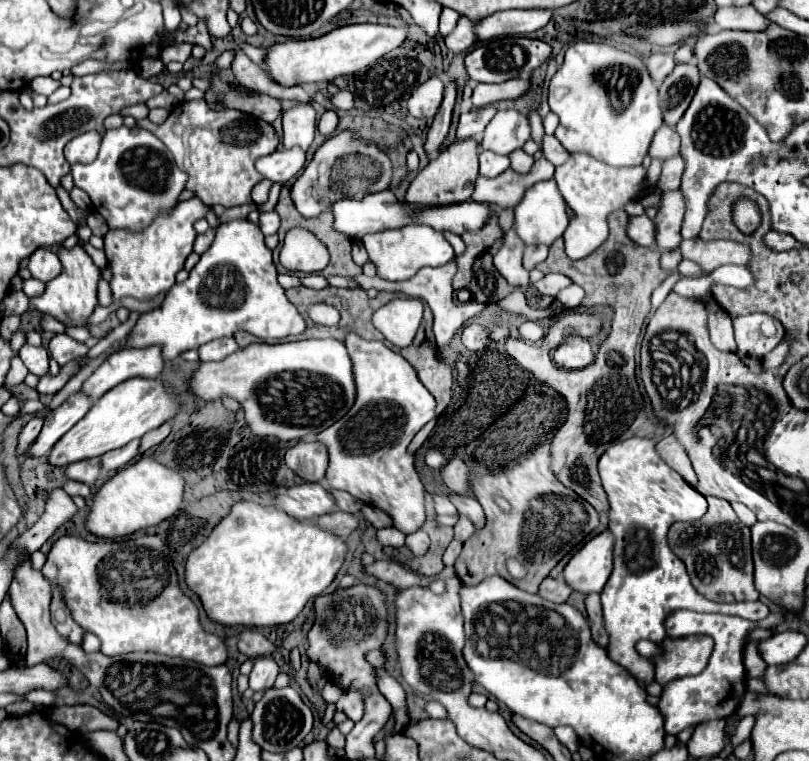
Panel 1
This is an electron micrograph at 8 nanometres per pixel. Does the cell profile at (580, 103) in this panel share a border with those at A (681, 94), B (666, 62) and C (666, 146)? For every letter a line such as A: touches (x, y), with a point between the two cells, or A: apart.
A: touches (660, 105)
B: touches (650, 75)
C: touches (653, 137)

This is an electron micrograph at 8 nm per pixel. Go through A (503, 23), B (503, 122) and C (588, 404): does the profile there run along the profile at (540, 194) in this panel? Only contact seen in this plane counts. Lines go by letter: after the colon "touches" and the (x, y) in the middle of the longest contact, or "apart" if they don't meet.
A: apart
B: apart
C: touches (554, 240)

